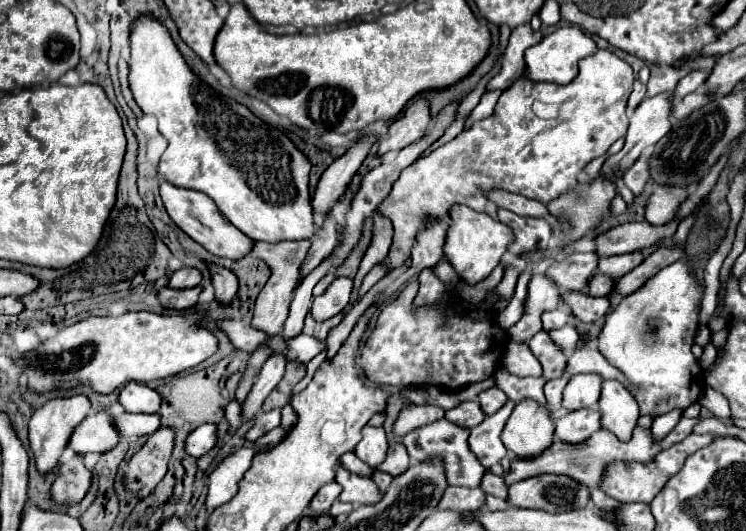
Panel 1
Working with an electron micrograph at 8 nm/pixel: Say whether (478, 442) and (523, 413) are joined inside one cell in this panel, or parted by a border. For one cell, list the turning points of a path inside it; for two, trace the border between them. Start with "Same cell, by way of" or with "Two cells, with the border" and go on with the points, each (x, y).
Two cells, with the border (509, 455), (508, 449), (506, 448), (506, 445), (503, 443), (503, 440), (501, 439), (501, 435), (516, 404)

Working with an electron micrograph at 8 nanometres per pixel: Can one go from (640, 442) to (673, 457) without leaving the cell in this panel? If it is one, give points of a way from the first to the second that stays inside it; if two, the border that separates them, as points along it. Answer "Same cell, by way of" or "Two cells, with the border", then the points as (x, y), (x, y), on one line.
Two cells, with the border (600, 488), (605, 473), (612, 464), (616, 462), (650, 463), (661, 451), (680, 443), (692, 432)

